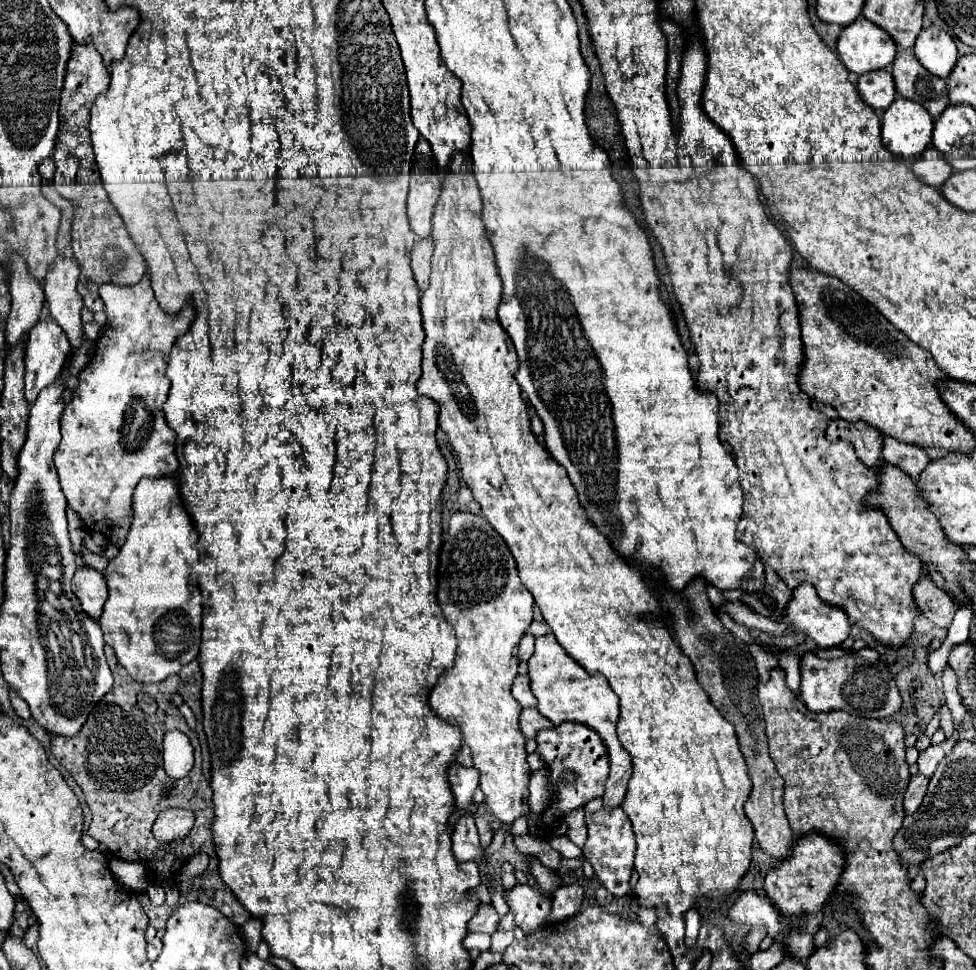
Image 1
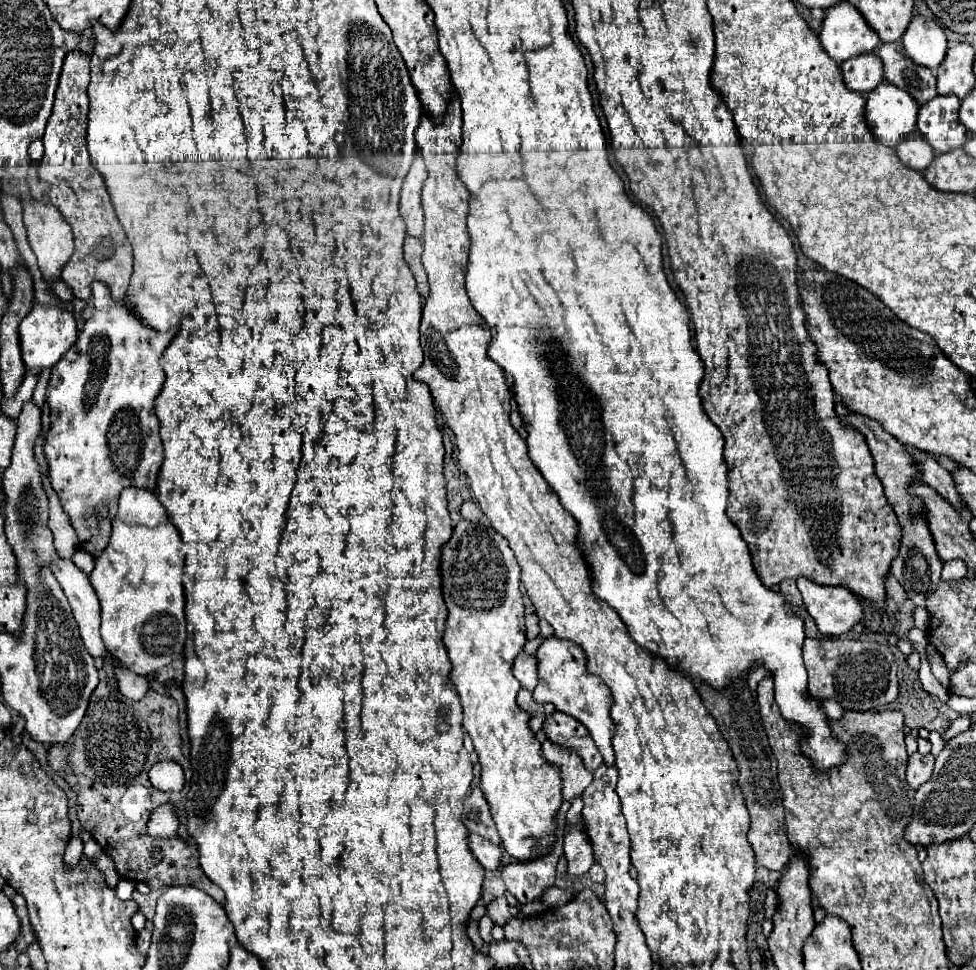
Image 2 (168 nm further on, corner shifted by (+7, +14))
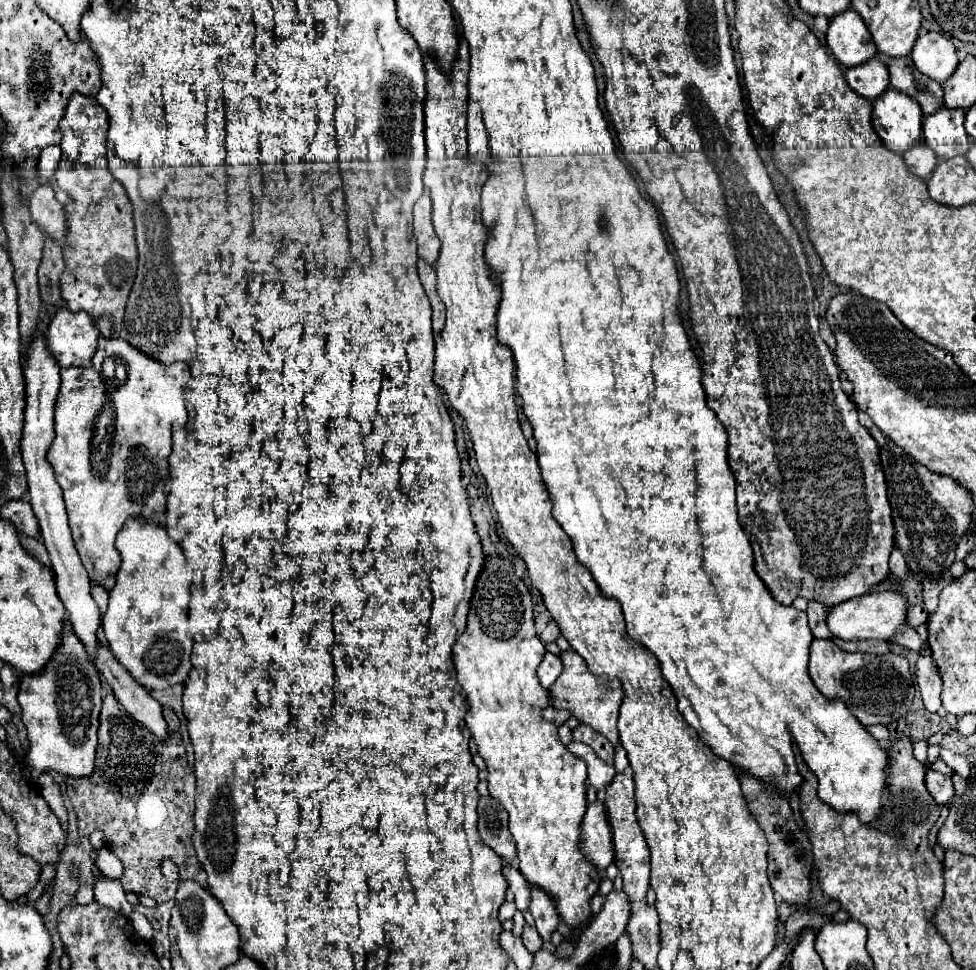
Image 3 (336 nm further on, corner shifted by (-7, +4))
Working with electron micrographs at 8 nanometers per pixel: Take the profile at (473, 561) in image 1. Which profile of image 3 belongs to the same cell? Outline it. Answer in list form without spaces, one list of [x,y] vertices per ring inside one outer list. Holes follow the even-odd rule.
[[[488,556],[484,572],[476,582],[476,592],[468,614],[468,628],[452,648],[458,684],[470,704],[470,710],[466,712],[466,726],[478,746],[478,754],[486,762],[488,790],[510,814],[510,832],[516,840],[520,860],[518,868],[522,876],[530,884],[550,894],[558,916],[568,928],[584,928],[592,920],[590,900],[598,892],[602,880],[600,872],[592,868],[594,864],[580,850],[580,824],[588,804],[586,762],[570,754],[570,750],[558,738],[556,724],[542,718],[542,710],[552,706],[550,690],[546,690],[536,676],[536,668],[540,666],[544,654],[546,648],[534,630],[532,596],[526,584],[516,576],[512,562],[500,556]]]

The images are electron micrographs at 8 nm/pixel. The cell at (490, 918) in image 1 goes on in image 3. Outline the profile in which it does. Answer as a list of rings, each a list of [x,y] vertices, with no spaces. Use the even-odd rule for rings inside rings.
[[[530,926],[524,928],[524,932],[522,932],[522,940],[524,940],[524,946],[526,946],[532,954],[538,952],[538,950],[542,948],[542,940],[540,940],[538,932],[536,932],[534,928],[530,928]]]

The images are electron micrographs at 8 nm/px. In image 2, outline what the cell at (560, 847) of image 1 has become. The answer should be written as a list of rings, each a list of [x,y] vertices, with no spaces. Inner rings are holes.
[[[558,834],[556,846],[546,854],[544,858],[532,860],[532,862],[512,862],[504,864],[500,870],[500,876],[506,884],[506,890],[520,902],[534,902],[540,898],[540,894],[554,884],[556,876],[556,864],[558,858],[563,855],[563,835]]]

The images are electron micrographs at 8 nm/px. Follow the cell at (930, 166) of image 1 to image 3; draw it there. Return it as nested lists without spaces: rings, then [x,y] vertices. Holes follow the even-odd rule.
[[[916,144],[908,152],[904,152],[904,162],[912,174],[920,178],[928,178],[932,174],[932,168],[938,164],[938,158],[928,146]]]

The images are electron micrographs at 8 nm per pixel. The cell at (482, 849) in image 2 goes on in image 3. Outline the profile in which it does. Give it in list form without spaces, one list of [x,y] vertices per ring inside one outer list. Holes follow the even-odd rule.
[[[504,866],[504,876],[508,880],[508,888],[514,892],[516,896],[516,906],[520,912],[528,912],[530,906],[530,884],[524,880],[524,876],[520,876],[518,870]]]

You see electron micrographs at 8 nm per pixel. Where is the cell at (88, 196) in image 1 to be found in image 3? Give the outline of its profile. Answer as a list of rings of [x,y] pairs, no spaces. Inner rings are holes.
[[[72,96],[60,128],[62,128],[62,142],[60,142],[62,160],[50,184],[56,192],[56,198],[64,206],[66,228],[68,228],[66,242],[64,242],[66,270],[60,276],[62,298],[66,302],[66,308],[72,312],[84,310],[94,318],[110,314],[112,328],[114,332],[118,332],[122,328],[124,306],[126,306],[130,288],[134,284],[138,252],[136,252],[136,240],[134,240],[133,208],[130,208],[130,200],[126,196],[124,186],[108,172],[108,160],[106,160],[108,114],[104,112],[104,108],[100,108],[94,102],[92,96]]]

